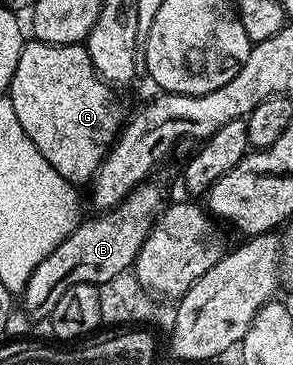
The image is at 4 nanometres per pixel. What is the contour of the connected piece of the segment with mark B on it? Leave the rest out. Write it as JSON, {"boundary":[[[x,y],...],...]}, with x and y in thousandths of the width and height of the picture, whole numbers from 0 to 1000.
{"boundary":[[[519,501],[481,504],[399,570],[345,578],[317,603],[276,600],[270,619],[171,699],[143,707],[143,718],[130,718],[75,803],[82,819],[75,852],[85,866],[123,882],[160,879],[184,838],[198,838],[198,816],[212,816],[212,805],[225,805],[239,784],[270,778],[338,784],[461,726],[485,663],[498,663],[522,608],[567,567],[556,521]]]}

